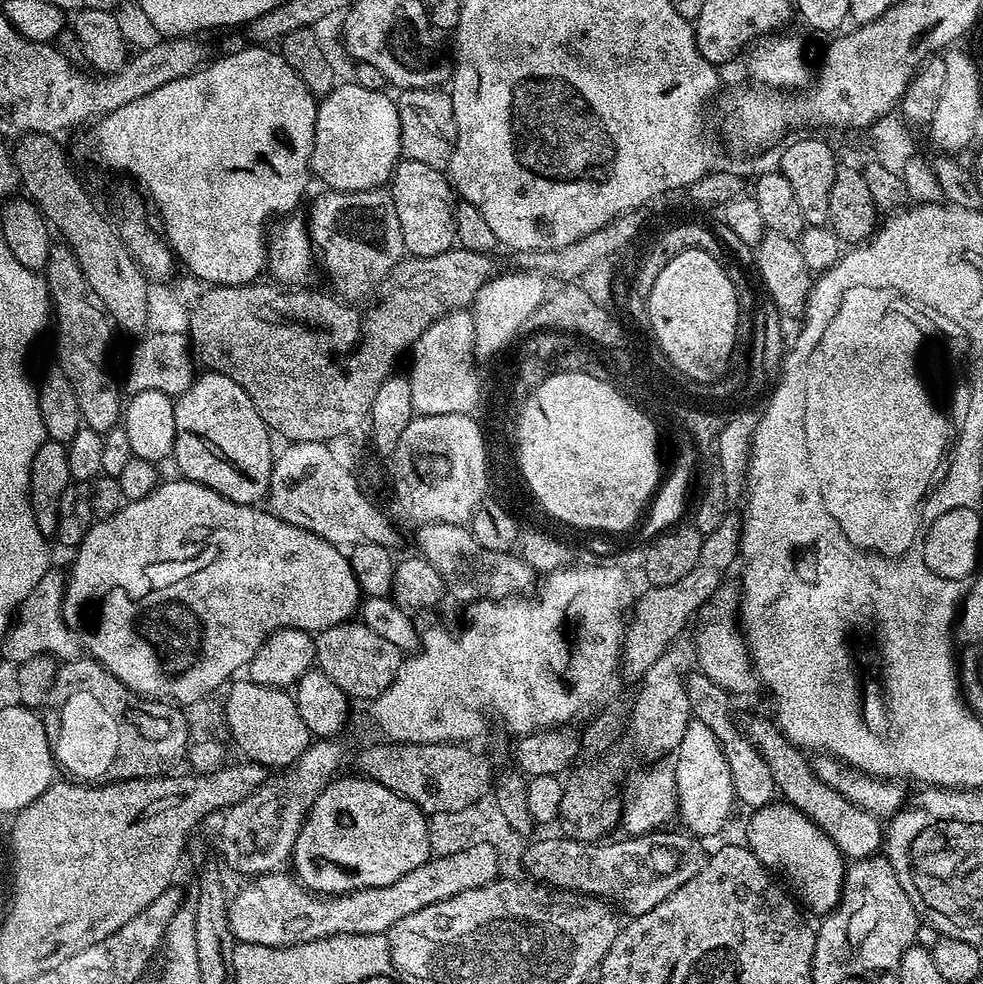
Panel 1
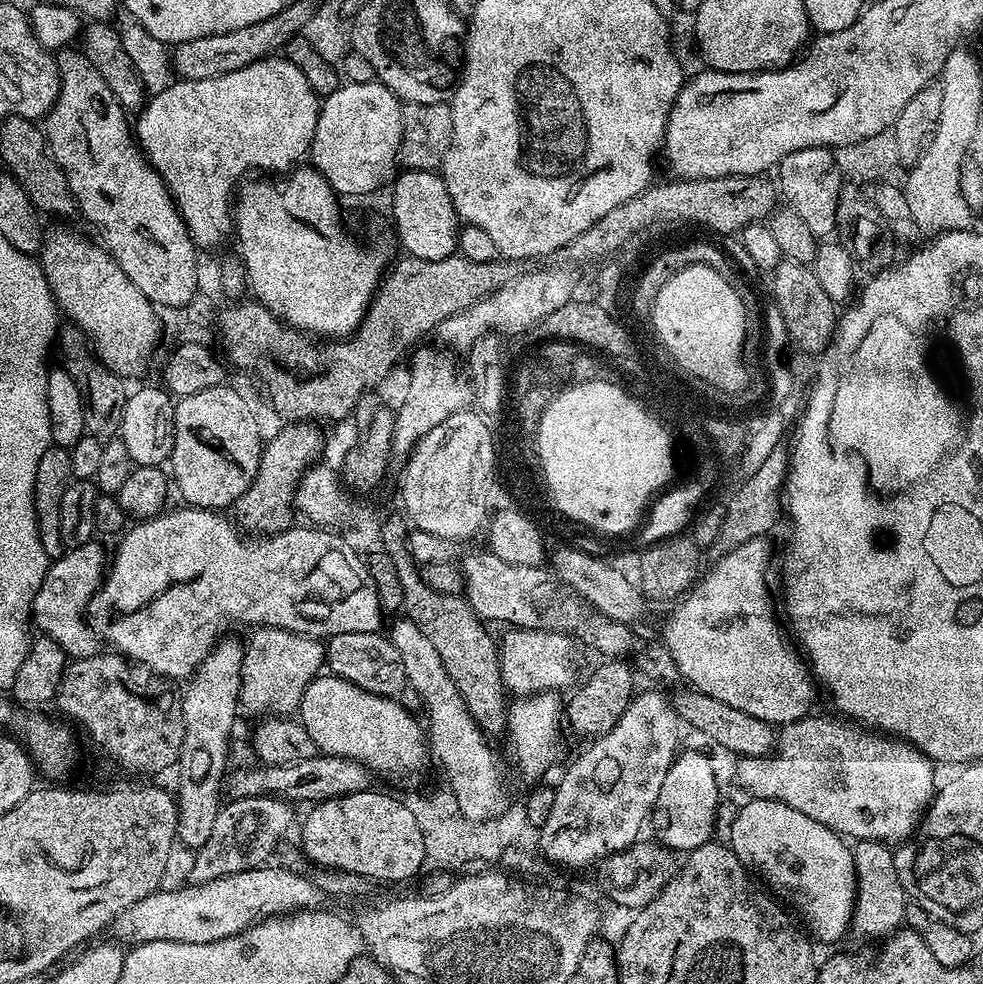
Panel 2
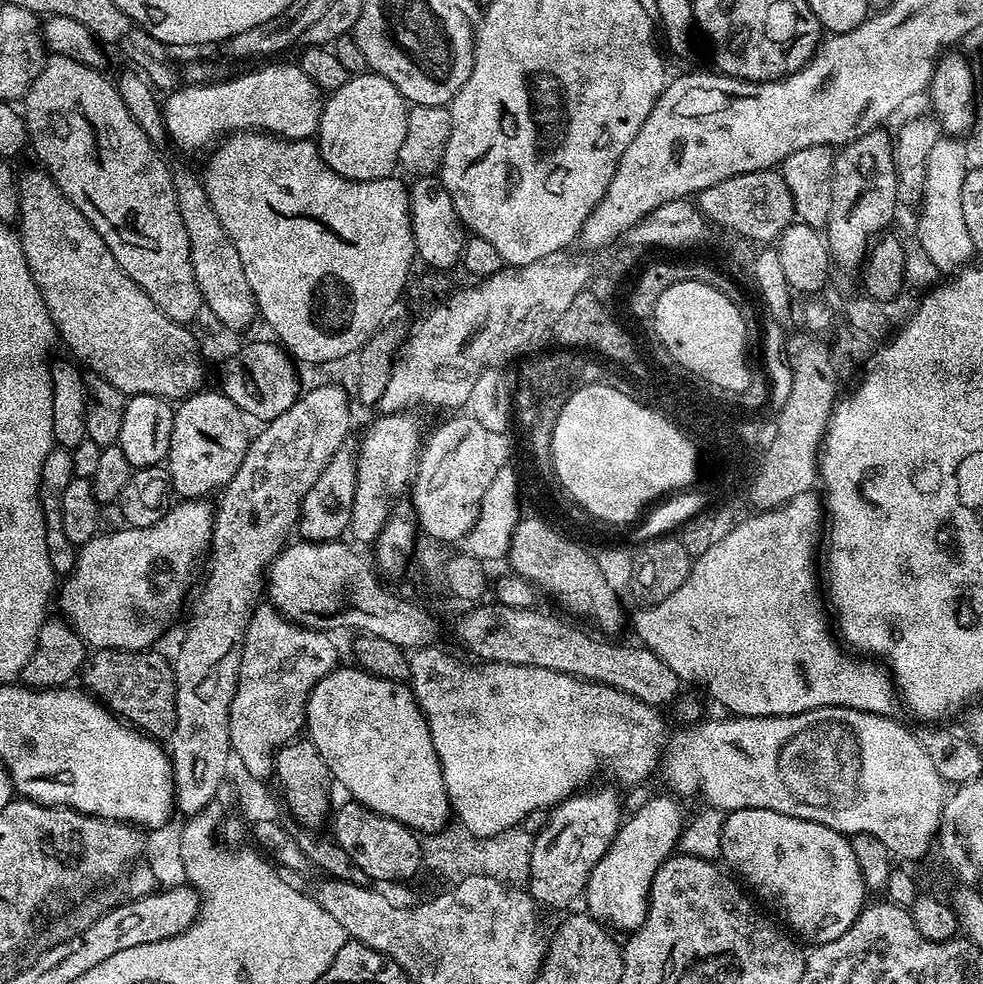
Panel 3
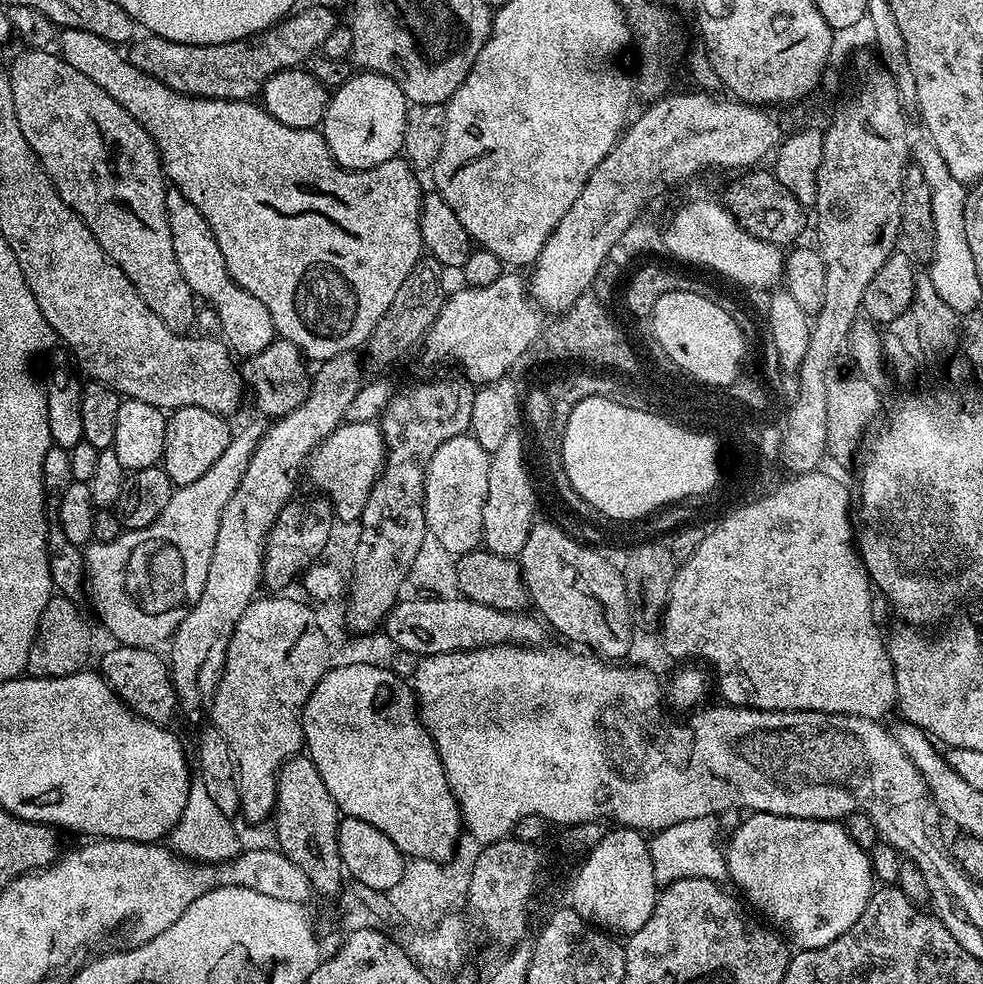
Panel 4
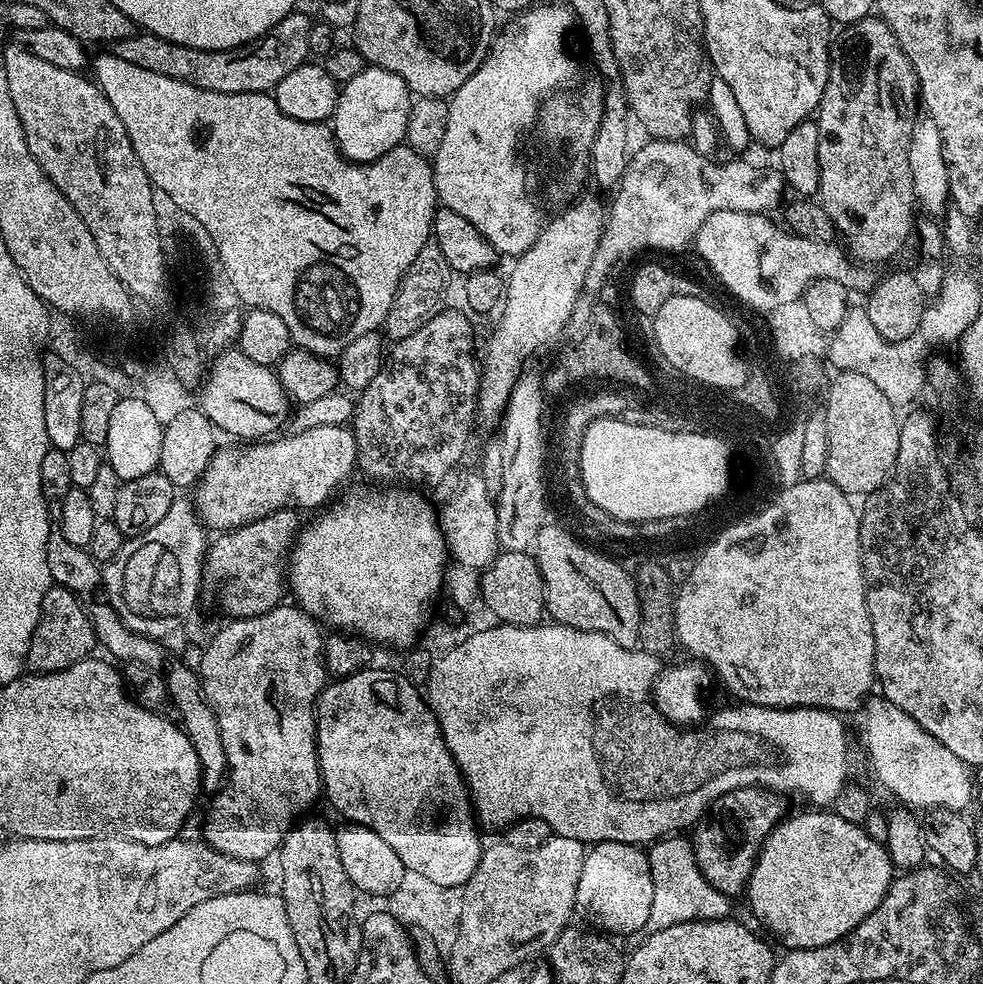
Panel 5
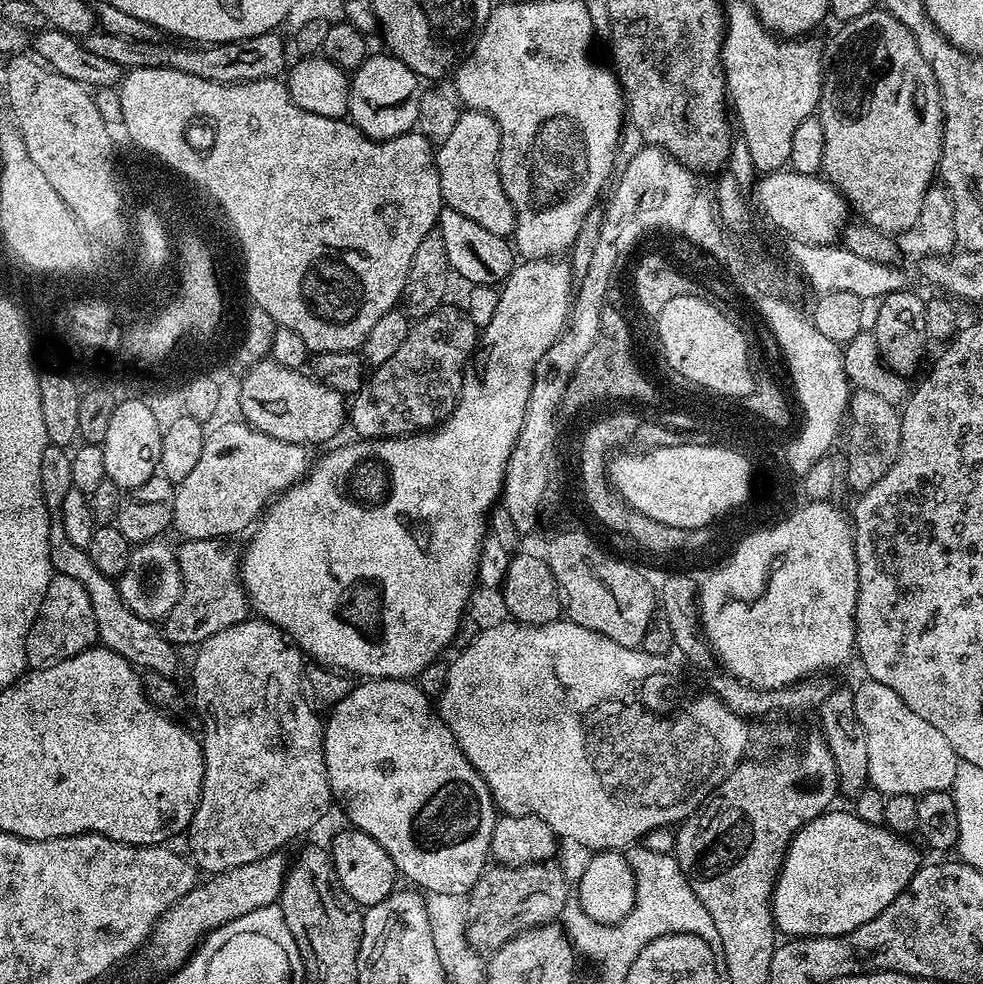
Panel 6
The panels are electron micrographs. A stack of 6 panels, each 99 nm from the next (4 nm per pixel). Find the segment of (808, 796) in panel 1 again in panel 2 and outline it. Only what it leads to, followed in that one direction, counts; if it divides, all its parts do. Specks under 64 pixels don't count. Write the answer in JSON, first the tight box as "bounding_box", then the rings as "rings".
{"bounding_box":[671,686,778,758],"rings":[[[691,686],[681,689],[681,692],[671,693],[672,709],[687,727],[689,724],[690,727],[697,728],[702,735],[709,736],[718,747],[725,748],[728,752],[737,752],[737,757],[740,758],[766,756],[775,749],[778,736],[773,725],[750,714],[742,714],[742,710],[734,710],[734,706],[726,706],[726,702],[718,702],[718,698],[710,698],[710,694],[702,694]]]}

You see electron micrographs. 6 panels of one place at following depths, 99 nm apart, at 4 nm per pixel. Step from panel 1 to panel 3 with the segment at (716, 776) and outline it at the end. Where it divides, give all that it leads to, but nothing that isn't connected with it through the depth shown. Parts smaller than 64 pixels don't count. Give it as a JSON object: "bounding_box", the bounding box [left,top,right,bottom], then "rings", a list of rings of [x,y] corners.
{"bounding_box":[584,795,686,932],"rings":[[[663,795],[648,799],[629,819],[627,817],[621,823],[614,842],[591,871],[584,895],[584,902],[588,904],[587,911],[596,921],[608,925],[611,929],[633,932],[640,928],[648,917],[648,894],[652,888],[654,874],[660,868],[660,864],[667,860],[679,845],[680,836],[686,825],[686,815],[684,816],[678,804],[680,802],[673,795]]]}

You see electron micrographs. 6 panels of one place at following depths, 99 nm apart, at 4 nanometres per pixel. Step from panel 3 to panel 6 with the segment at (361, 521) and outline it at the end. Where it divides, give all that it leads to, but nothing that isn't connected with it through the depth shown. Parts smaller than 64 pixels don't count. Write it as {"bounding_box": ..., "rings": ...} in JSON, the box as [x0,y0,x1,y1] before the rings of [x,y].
{"bounding_box":[172,422,309,540],"rings":[[[247,422],[239,423],[220,424],[213,432],[211,429],[205,435],[202,454],[194,470],[190,470],[190,474],[176,485],[172,522],[175,531],[180,531],[184,540],[219,540],[233,538],[239,532],[247,533],[277,496],[282,496],[284,491],[308,475],[309,449],[305,445],[282,442],[278,438],[270,438],[270,434],[262,434]]]}

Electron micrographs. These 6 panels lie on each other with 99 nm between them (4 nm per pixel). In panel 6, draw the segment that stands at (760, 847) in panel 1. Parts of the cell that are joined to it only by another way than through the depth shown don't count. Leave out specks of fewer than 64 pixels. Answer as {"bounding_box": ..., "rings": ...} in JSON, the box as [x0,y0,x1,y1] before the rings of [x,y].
{"bounding_box":[772,810,922,938],"rings":[[[829,810],[814,818],[790,842],[784,863],[780,865],[780,876],[772,892],[772,918],[788,938],[797,936],[837,936],[858,930],[870,918],[882,914],[920,869],[922,857],[916,853],[911,839],[898,835],[883,824],[871,825],[858,818],[852,810],[836,812]]]}

